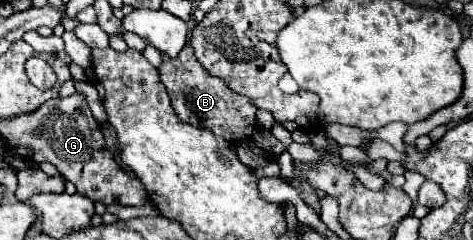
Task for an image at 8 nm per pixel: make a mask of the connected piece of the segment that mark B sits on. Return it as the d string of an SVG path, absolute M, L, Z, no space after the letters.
M189 44L183 48L183 52L177 58L163 56L159 76L169 92L171 106L181 120L185 120L197 128L207 128L213 134L217 134L229 142L251 139L255 126L257 126L257 118L255 118L257 108L245 96L231 92L223 80L211 76L197 62L193 48Z

